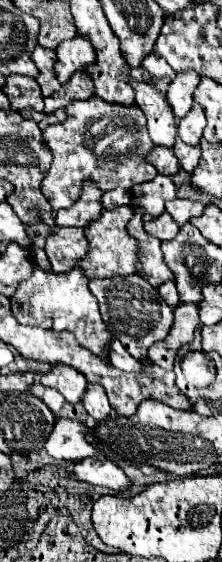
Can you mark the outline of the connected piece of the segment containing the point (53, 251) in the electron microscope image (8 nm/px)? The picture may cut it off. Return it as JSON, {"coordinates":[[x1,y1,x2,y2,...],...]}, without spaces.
{"coordinates":[[58,227,46,241,44,251,48,255,54,273,68,273,74,269,88,249,84,229]]}

